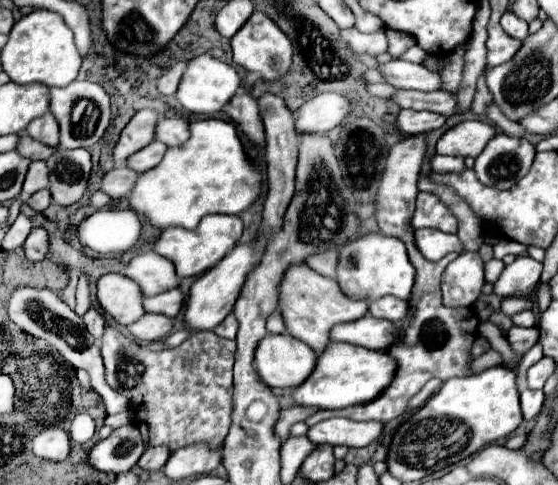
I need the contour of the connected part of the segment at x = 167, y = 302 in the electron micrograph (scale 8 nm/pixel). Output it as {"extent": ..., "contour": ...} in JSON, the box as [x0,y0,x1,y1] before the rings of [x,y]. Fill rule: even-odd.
{"extent":[145,289,185,317],"contour":[[[171,289],[171,291],[165,291],[161,295],[147,297],[145,309],[147,309],[147,313],[161,313],[167,317],[177,317],[177,313],[181,311],[183,299],[185,299],[185,295],[179,289]]]}

